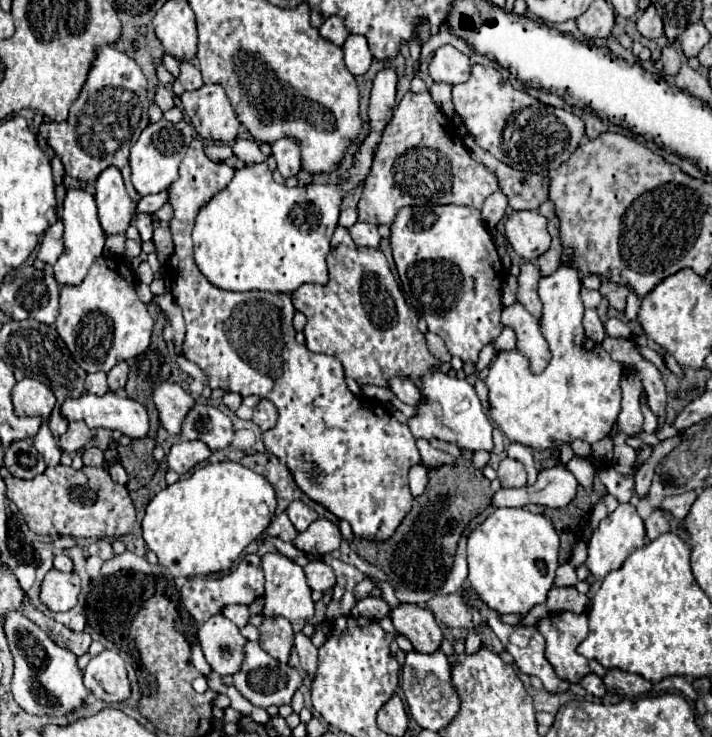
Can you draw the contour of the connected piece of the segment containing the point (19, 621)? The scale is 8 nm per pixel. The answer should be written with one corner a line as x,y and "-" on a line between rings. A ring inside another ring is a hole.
20,611
4,613
4,633
14,657
12,695
24,711
32,715
64,715
86,701
88,691
82,683
74,653
58,647
46,631
42,631
-
28,647
32,647
30,653

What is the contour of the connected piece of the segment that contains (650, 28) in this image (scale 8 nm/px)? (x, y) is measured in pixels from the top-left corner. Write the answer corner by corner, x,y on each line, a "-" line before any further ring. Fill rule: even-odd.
650,3
650,7
638,17
636,25
638,25
638,31
640,31
644,37
648,37
648,39
660,37
660,35
664,33
664,31
662,31
662,19
658,17
658,13
656,13
656,9
654,9
652,3

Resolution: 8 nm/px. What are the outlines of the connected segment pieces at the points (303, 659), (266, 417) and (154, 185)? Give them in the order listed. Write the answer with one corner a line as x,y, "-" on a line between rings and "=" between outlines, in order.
296,631
294,645
296,645
296,649
298,649
302,669
308,673
310,679
314,679
314,675
316,675
316,667
318,667
318,649
312,645
310,637
302,635
302,631
=
262,399
256,407
254,407
254,417
252,421
262,429
262,431
268,431
276,425
278,421
278,413
276,413
276,407
272,405
272,401
268,399
=
160,119
158,123
150,123
142,131
136,145
130,149
132,185
136,187
136,191
140,195
152,195
152,193
160,193
160,191
168,189
178,177
178,165
180,165
184,153
188,151
188,145
192,139
194,139
194,129
184,119
180,123
170,123
164,119

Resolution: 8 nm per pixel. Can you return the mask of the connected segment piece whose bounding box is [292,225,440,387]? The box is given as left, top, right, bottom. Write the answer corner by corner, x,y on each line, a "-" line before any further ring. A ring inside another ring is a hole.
338,225
330,241
328,269
330,269
330,279
326,285
300,285
300,289
292,293
296,311
302,311
308,319
304,335
306,335
306,347
310,351
334,355
344,365
346,377
352,377
358,385
378,385
378,387
388,387
388,381
392,377
418,379
428,371
430,365
440,363
428,351
424,335
416,327
418,315
412,307
408,307
390,271
390,265
380,249
358,247
352,241
348,229

